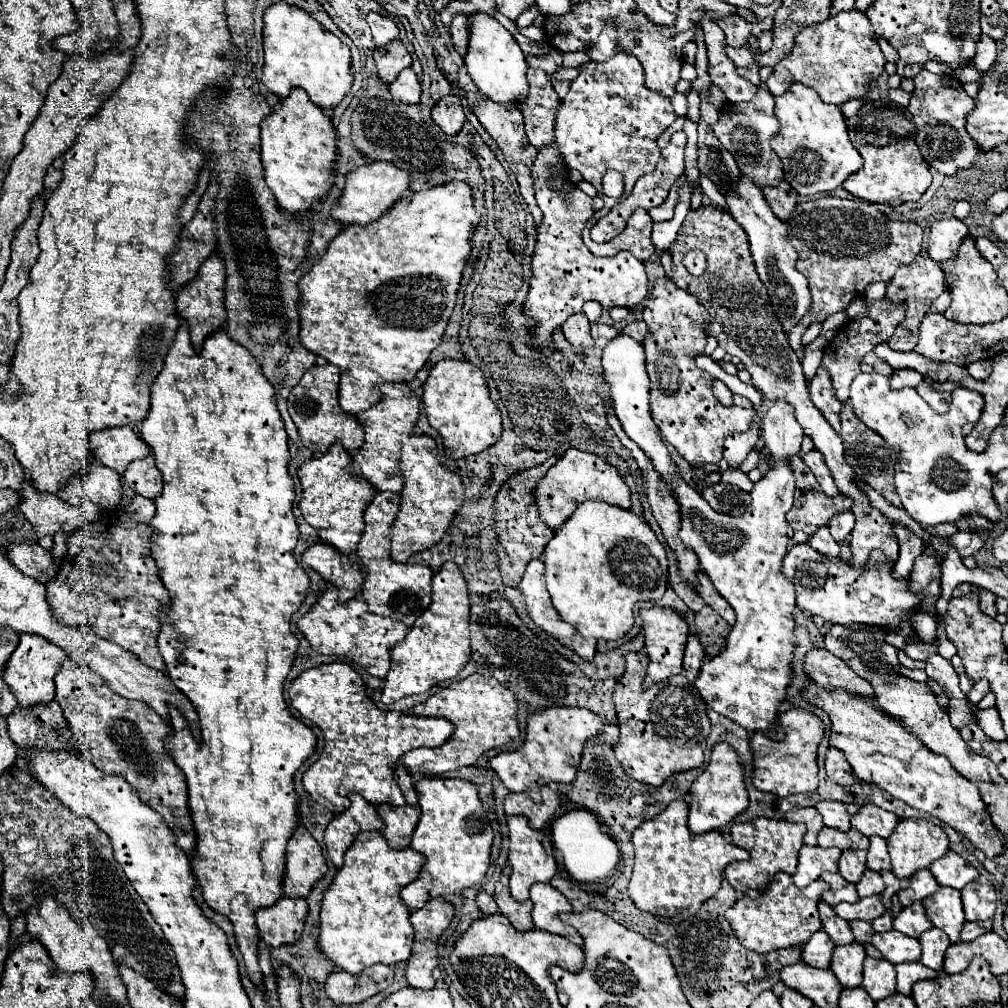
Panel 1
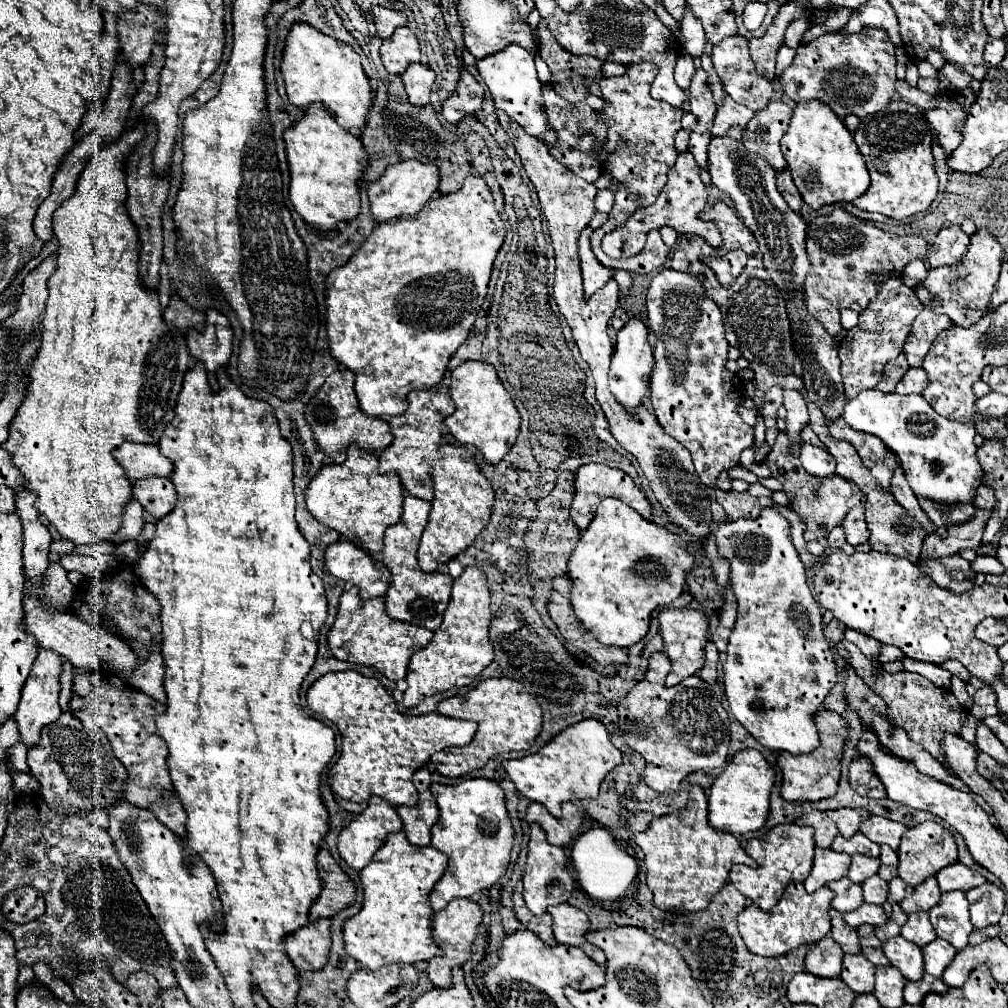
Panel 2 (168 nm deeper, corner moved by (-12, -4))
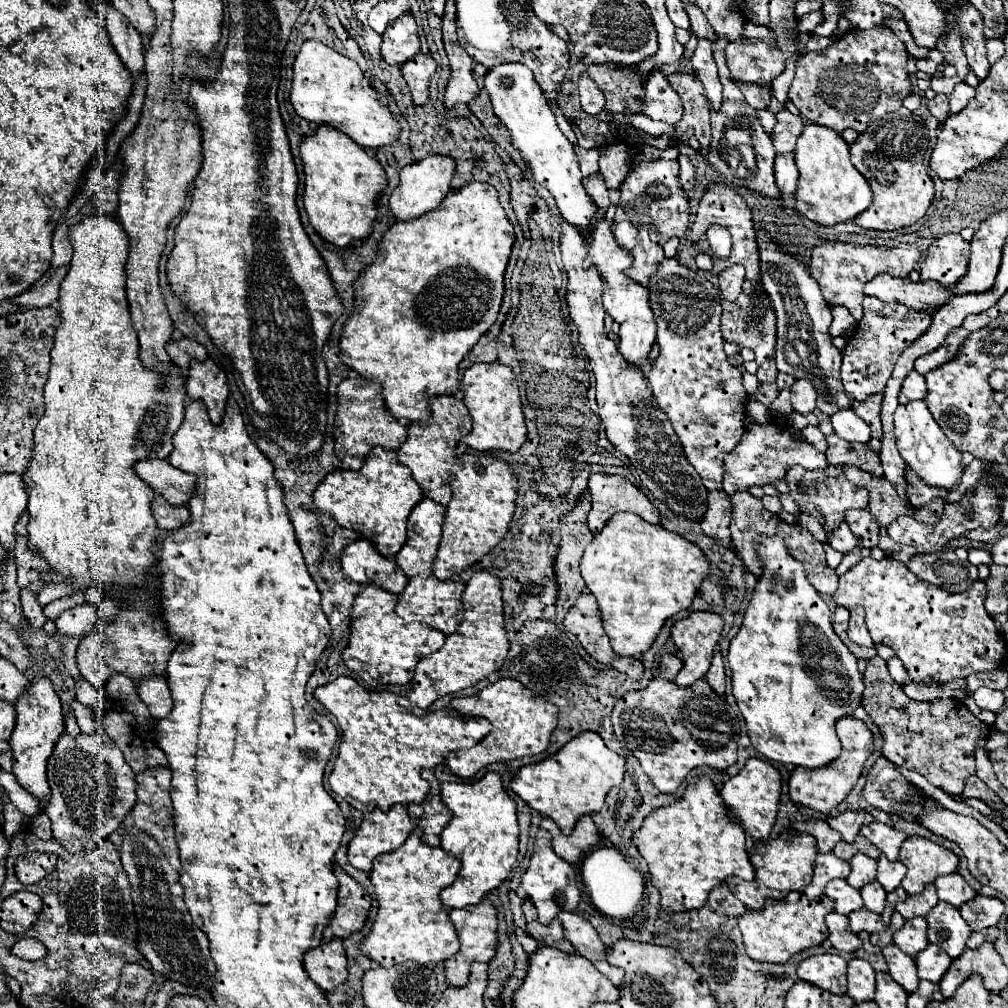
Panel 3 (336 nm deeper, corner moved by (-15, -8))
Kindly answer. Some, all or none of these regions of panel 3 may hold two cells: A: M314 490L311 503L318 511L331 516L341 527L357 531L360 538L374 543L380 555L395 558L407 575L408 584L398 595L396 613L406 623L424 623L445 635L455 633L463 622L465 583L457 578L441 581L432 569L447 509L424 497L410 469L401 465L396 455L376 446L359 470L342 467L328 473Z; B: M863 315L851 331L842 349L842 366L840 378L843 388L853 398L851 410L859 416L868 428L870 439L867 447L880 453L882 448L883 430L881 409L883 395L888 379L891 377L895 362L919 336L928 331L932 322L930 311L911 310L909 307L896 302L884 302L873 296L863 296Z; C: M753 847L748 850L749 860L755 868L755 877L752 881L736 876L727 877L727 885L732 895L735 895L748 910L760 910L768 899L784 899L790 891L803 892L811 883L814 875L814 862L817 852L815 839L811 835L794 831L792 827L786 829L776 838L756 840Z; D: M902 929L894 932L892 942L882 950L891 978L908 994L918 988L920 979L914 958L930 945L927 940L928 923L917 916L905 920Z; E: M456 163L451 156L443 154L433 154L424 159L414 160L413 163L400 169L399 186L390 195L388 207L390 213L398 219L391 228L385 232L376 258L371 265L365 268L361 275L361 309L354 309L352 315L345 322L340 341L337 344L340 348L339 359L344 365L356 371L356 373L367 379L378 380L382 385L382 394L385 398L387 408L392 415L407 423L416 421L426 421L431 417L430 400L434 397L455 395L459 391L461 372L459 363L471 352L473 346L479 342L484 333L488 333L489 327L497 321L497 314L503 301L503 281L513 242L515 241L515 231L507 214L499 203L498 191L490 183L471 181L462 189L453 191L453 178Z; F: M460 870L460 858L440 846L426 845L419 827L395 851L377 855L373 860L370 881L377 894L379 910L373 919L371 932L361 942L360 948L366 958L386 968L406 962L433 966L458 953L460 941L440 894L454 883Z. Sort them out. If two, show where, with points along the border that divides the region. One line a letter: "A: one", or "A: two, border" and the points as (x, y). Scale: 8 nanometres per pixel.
A: two, border (424, 498), (408, 515), (406, 520), (406, 540), (394, 555), (395, 557)
B: two, border (881, 393), (871, 394), (863, 400), (854, 400)
C: one
D: two, border (891, 942), (902, 950), (913, 958)
E: two, border (452, 191), (432, 210), (411, 220), (398, 220)
F: one

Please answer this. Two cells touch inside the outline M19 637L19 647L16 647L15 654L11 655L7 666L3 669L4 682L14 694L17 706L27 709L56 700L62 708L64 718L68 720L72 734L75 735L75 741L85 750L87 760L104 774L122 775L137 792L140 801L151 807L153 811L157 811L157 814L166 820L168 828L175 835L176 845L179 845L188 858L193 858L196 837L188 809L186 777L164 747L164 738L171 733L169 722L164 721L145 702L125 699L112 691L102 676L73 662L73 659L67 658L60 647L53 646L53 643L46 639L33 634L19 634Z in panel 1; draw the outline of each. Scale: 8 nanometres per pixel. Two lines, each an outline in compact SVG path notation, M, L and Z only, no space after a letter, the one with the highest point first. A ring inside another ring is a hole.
M19 634L19 647L11 655L8 664L3 669L3 679L17 701L17 706L27 709L35 705L51 703L55 696L54 677L60 672L67 656L60 647L33 634Z
M67 658L63 661L60 672L54 677L54 683L54 700L60 704L64 718L68 720L72 734L75 735L75 741L86 752L87 760L104 774L122 775L137 792L140 801L151 807L153 811L157 811L157 814L166 820L168 828L175 835L176 845L179 845L188 858L193 858L196 837L188 809L186 777L164 747L164 738L171 733L169 722L164 721L145 702L125 699L122 695L115 693L102 676L86 667L81 667L78 663L73 662L73 659Z

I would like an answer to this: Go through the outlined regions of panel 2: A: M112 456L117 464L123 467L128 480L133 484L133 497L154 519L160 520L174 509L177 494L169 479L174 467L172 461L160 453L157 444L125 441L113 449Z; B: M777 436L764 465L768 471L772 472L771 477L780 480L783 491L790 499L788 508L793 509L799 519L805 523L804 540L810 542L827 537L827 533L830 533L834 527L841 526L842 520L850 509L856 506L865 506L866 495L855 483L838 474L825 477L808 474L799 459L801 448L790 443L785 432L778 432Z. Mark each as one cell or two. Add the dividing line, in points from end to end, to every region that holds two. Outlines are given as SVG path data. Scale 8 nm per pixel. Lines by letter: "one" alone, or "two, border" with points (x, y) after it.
A: two, border (169, 477), (162, 475), (147, 476), (139, 478), (133, 484)
B: one

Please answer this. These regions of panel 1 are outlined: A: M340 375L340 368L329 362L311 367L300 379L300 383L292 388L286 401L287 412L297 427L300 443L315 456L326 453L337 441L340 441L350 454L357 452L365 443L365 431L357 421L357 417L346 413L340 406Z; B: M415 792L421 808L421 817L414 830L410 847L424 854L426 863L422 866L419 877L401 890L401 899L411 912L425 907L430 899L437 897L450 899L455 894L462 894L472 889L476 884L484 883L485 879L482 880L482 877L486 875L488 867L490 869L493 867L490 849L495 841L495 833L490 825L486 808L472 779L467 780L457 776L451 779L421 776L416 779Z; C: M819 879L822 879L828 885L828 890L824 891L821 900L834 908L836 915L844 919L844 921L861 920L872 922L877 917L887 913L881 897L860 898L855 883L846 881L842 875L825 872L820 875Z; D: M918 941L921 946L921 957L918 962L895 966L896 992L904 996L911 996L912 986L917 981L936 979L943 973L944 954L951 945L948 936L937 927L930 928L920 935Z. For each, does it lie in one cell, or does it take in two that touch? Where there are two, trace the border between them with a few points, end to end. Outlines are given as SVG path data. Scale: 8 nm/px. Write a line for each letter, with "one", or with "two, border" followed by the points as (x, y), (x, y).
A: one
B: one
C: two, border (861, 898), (856, 902), (838, 902), (832, 907)
D: two, border (918, 960), (928, 966), (938, 974)

